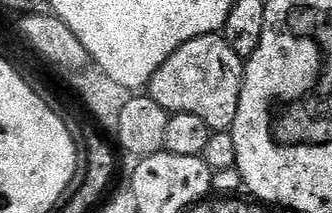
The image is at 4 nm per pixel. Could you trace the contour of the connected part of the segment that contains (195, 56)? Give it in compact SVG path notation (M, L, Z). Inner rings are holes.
M211 34L190 40L181 44L173 54L150 77L148 94L160 107L173 114L187 112L196 114L196 118L204 118L211 130L226 130L236 118L236 110L242 93L242 77L244 75L244 60L228 46L228 42L221 35Z

